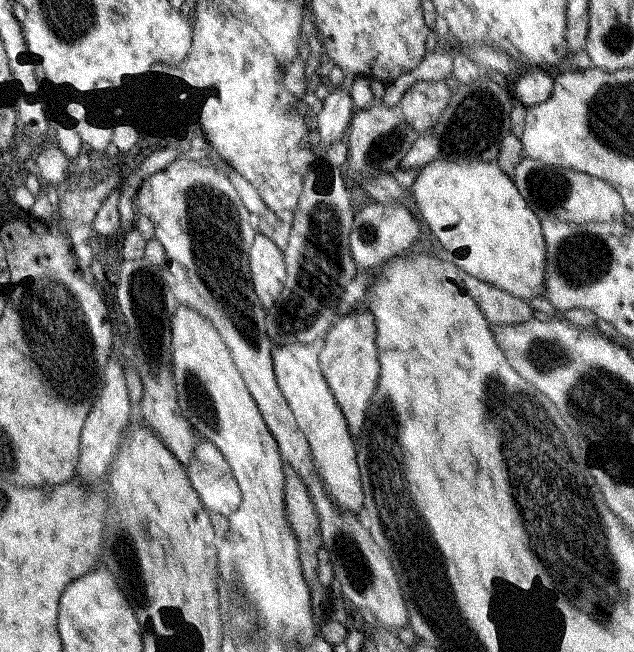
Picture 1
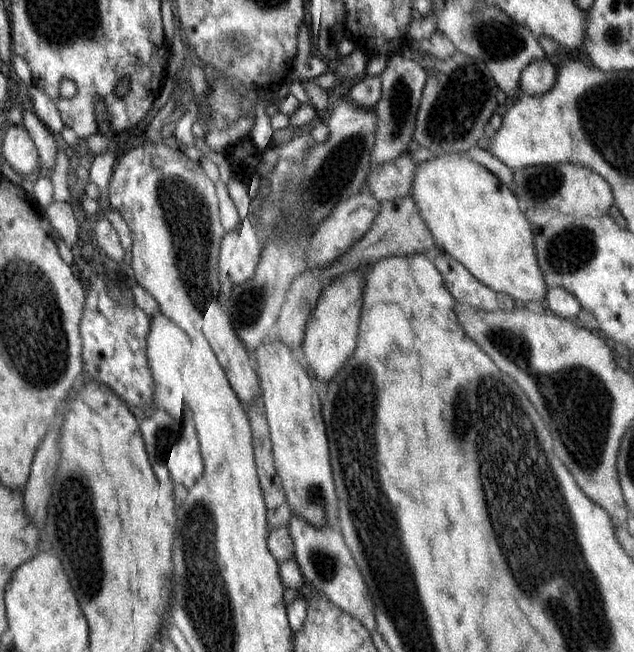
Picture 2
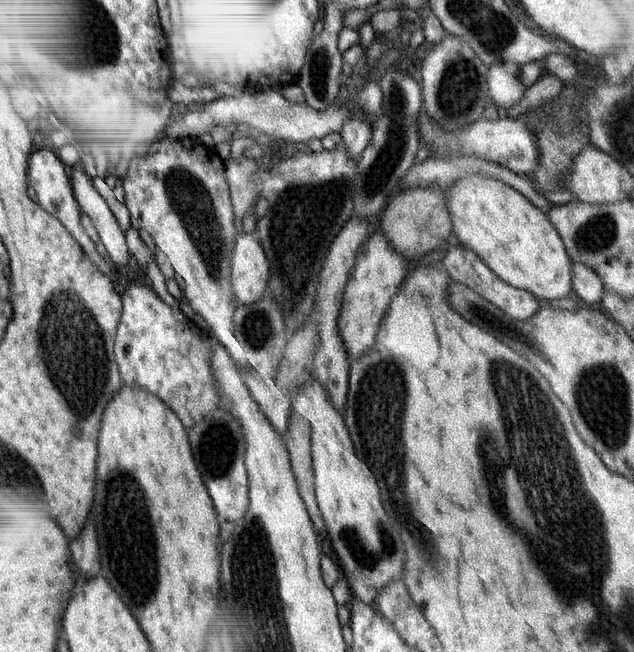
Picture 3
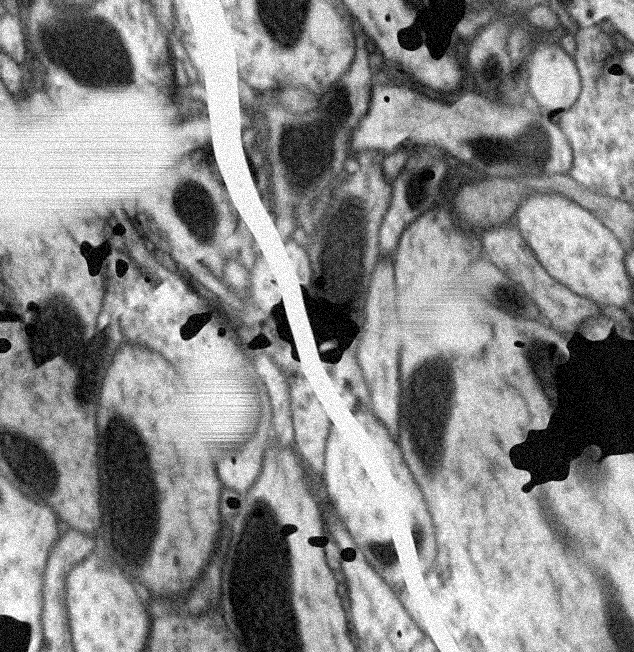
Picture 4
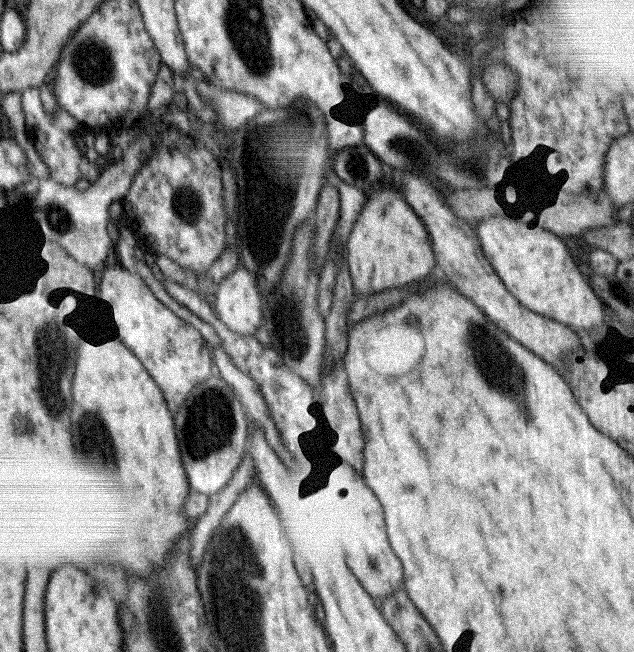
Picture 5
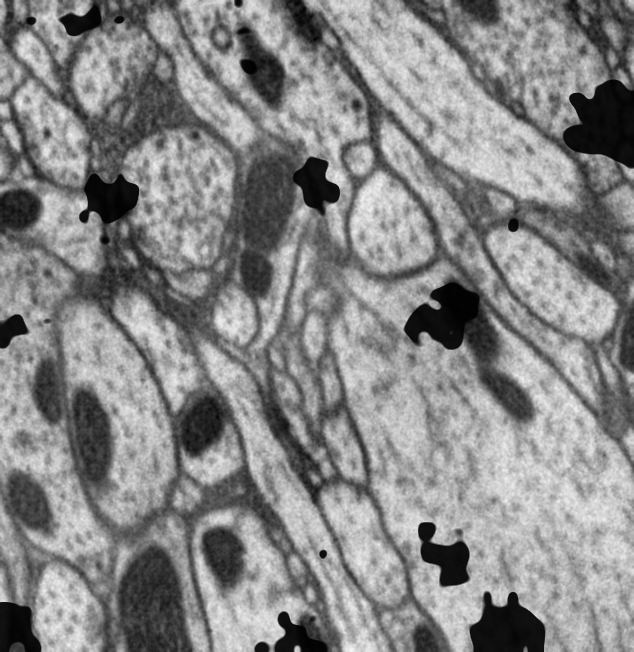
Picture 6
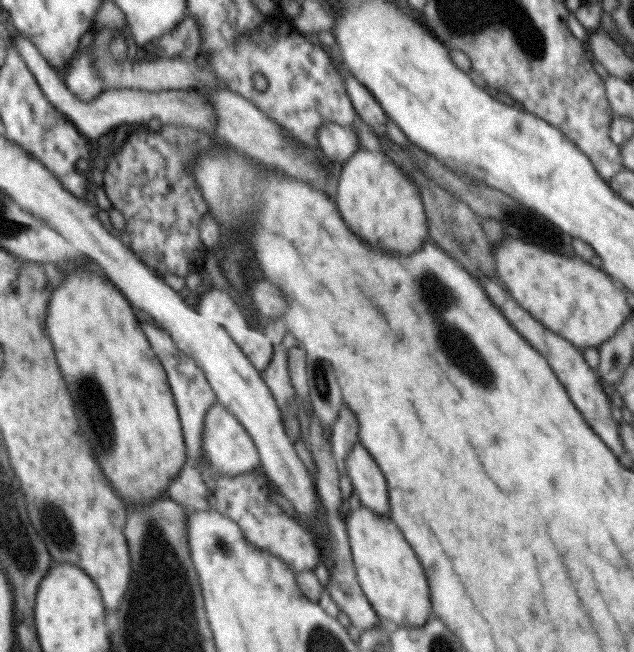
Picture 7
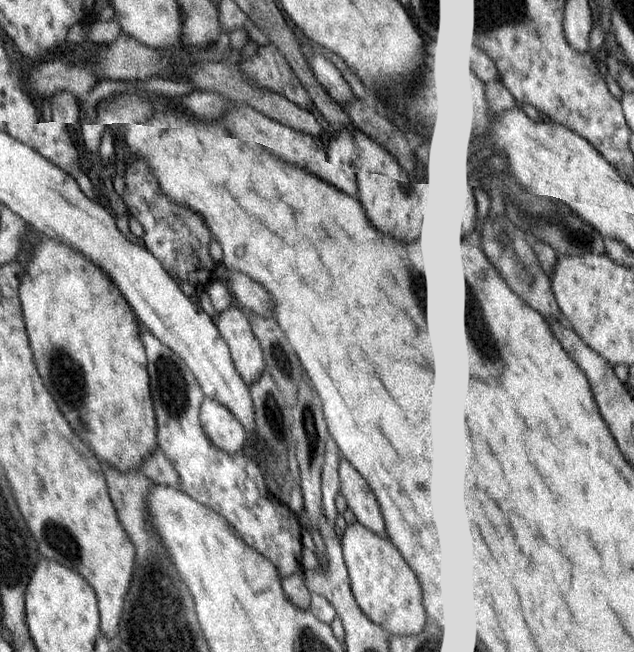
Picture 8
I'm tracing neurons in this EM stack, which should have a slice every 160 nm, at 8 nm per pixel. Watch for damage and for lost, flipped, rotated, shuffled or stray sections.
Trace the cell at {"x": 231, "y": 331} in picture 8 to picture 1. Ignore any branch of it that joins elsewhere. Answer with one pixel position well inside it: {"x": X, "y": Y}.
{"x": 268, "y": 266}

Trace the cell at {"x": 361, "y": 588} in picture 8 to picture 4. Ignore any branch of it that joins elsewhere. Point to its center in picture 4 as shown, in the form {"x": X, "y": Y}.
{"x": 361, "y": 491}

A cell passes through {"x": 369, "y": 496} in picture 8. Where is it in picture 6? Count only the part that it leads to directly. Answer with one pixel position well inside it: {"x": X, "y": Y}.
{"x": 347, "y": 456}

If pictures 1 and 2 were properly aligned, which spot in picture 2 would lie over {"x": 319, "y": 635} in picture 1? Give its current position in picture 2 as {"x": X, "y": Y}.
{"x": 272, "y": 612}

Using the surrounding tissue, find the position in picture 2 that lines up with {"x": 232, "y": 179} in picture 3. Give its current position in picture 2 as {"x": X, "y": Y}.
{"x": 217, "y": 182}

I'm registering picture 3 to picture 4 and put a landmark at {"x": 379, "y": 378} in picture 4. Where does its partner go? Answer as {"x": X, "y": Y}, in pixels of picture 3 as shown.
{"x": 329, "y": 383}

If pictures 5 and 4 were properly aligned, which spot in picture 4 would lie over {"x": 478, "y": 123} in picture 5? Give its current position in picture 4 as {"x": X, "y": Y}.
{"x": 526, "y": 111}

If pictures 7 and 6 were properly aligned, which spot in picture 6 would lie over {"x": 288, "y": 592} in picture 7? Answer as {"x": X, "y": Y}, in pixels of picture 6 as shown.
{"x": 275, "y": 587}

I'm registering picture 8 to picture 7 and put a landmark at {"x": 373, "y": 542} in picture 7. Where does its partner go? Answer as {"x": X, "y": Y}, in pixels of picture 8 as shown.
{"x": 356, "y": 538}

